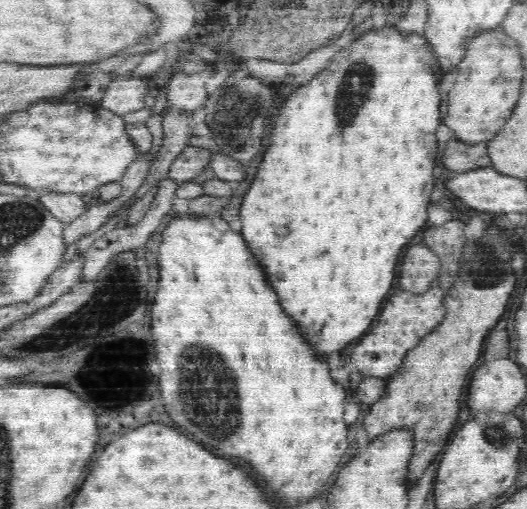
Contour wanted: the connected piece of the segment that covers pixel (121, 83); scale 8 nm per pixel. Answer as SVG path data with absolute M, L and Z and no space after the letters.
M132 75L121 76L109 83L99 104L117 114L127 114L144 108L145 95L153 93L149 81Z

